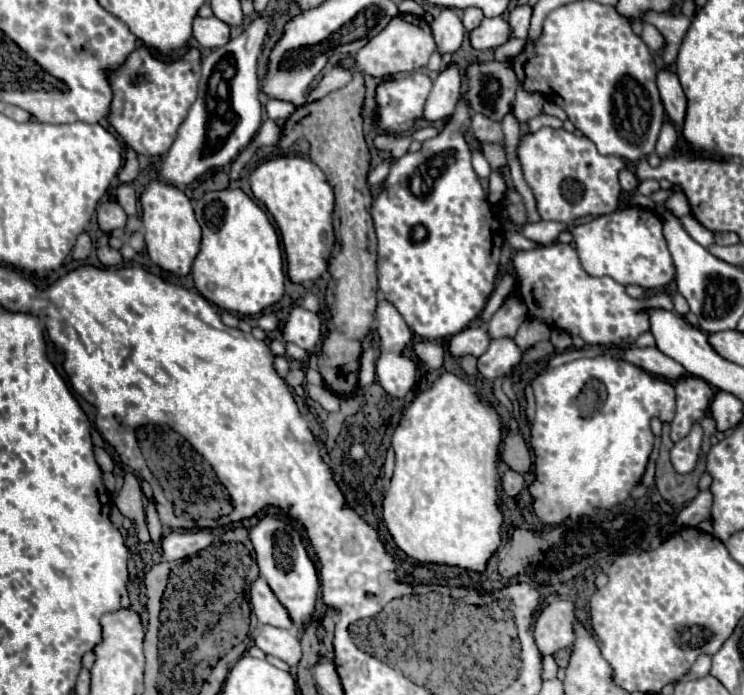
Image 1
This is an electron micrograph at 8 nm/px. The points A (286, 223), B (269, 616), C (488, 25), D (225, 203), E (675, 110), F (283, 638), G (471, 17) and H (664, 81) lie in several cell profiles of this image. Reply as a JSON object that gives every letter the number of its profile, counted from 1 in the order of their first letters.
{"A":1,"B":2,"C":3,"D":4,"E":5,"F":6,"G":7,"H":5}

